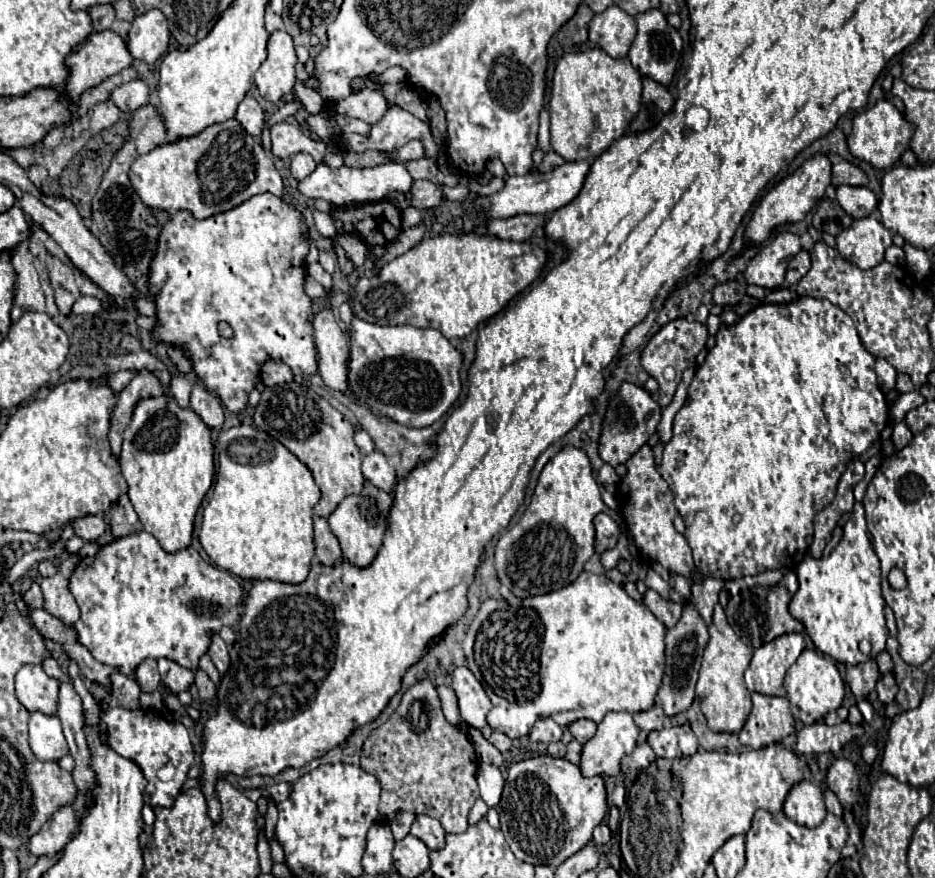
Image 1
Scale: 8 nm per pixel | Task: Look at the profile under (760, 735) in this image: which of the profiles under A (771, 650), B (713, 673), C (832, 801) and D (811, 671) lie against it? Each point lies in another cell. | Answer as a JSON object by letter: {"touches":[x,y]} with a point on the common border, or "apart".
{"A":{"touches":[768,694]},"B":{"touches":[748,714]},"C":"apart","D":{"touches":[790,709]}}

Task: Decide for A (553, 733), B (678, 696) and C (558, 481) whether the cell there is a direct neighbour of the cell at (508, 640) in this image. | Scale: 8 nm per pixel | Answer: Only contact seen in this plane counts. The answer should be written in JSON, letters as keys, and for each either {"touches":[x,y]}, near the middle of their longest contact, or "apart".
{"A":{"touches":[542,718]},"B":{"touches":[665,664]},"C":{"touches":[552,590]}}

